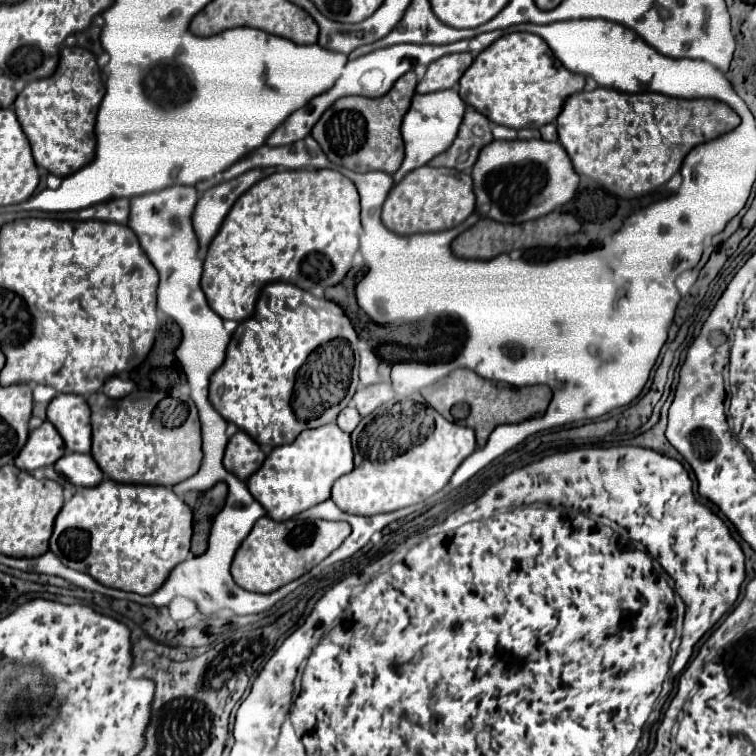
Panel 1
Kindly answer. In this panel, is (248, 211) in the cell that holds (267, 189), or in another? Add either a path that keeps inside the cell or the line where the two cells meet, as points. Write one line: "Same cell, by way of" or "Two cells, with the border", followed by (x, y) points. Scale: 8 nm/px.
Same cell, by way of (245, 204)

